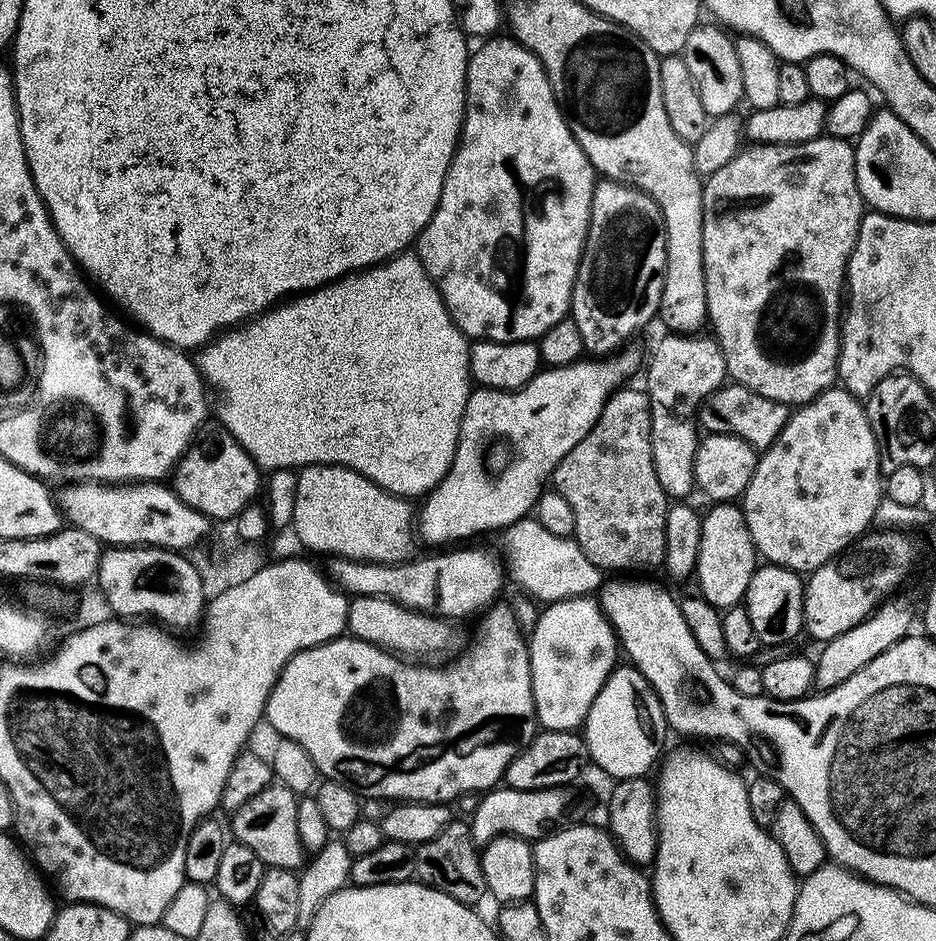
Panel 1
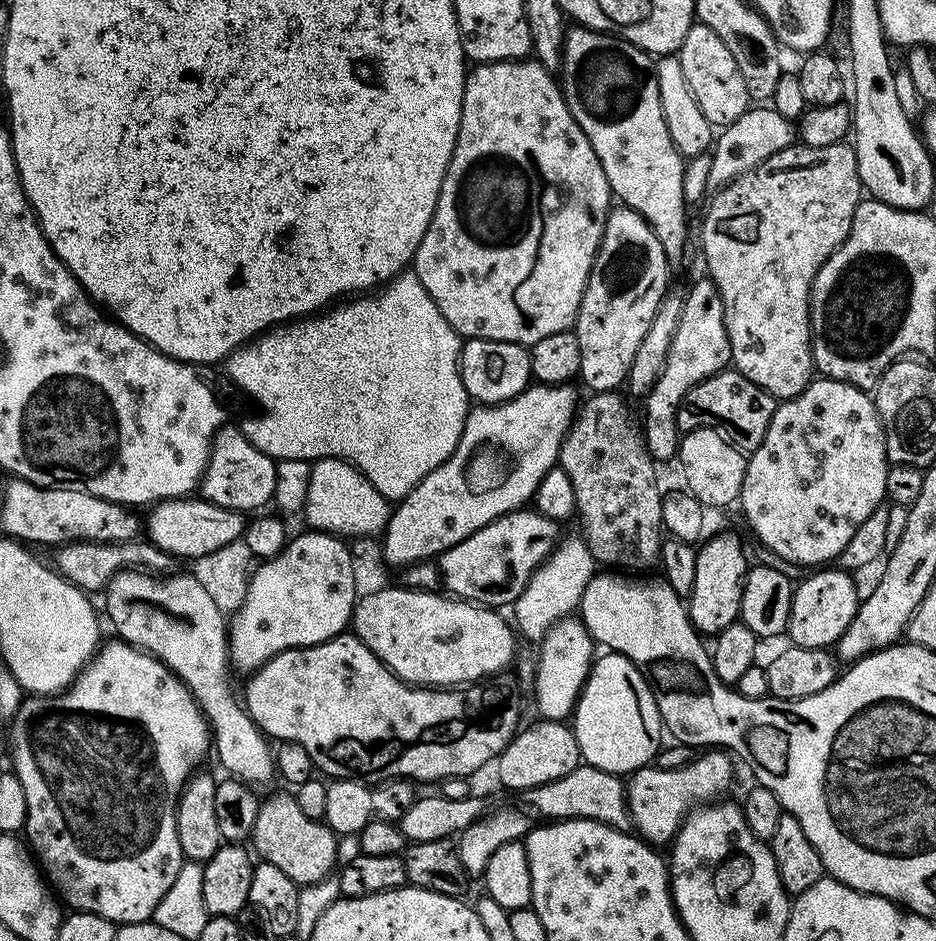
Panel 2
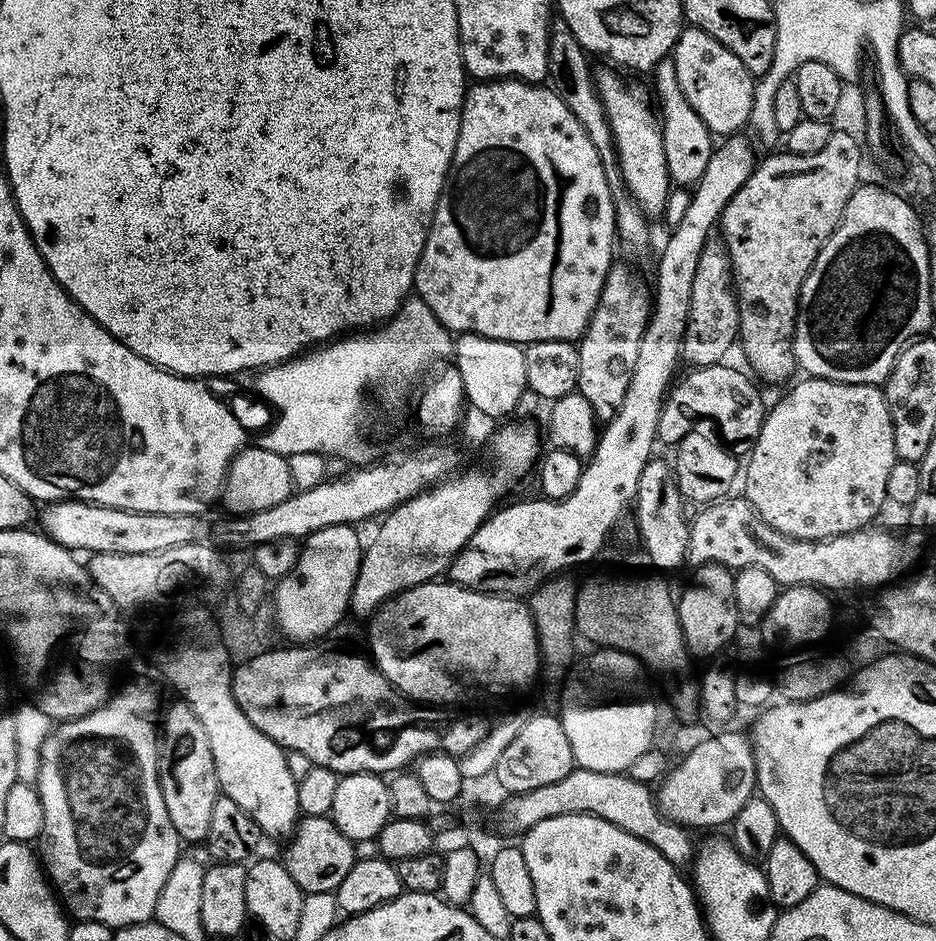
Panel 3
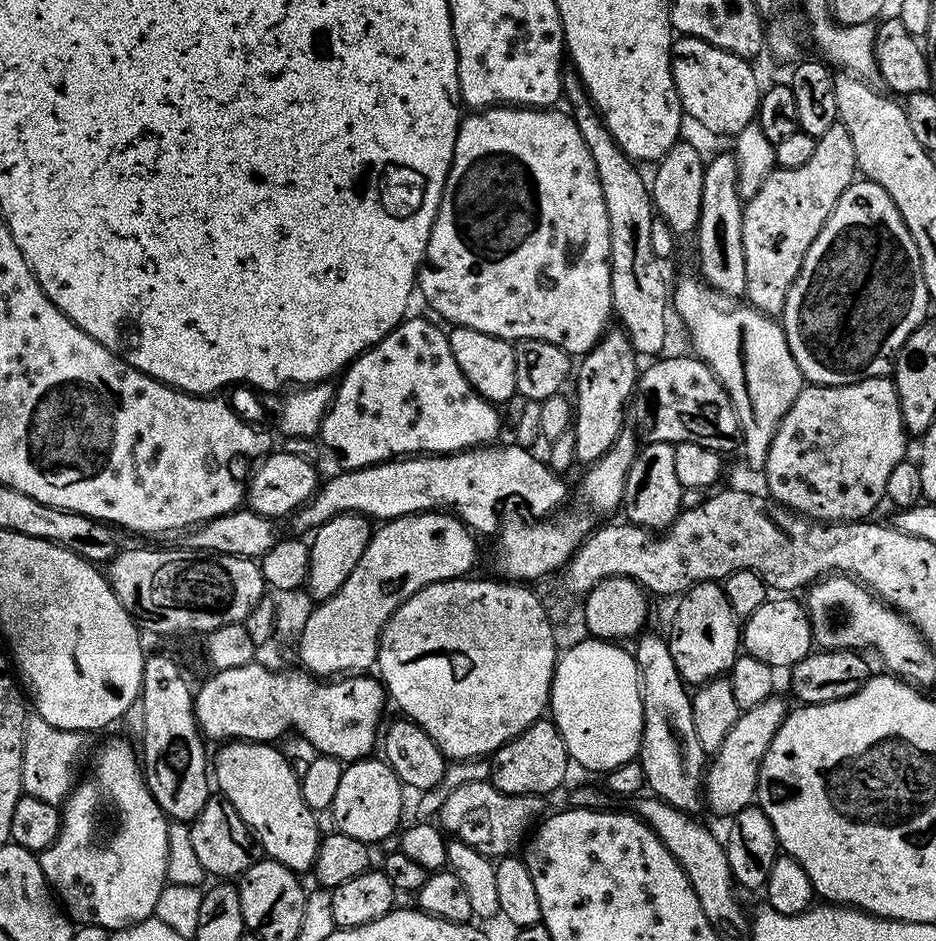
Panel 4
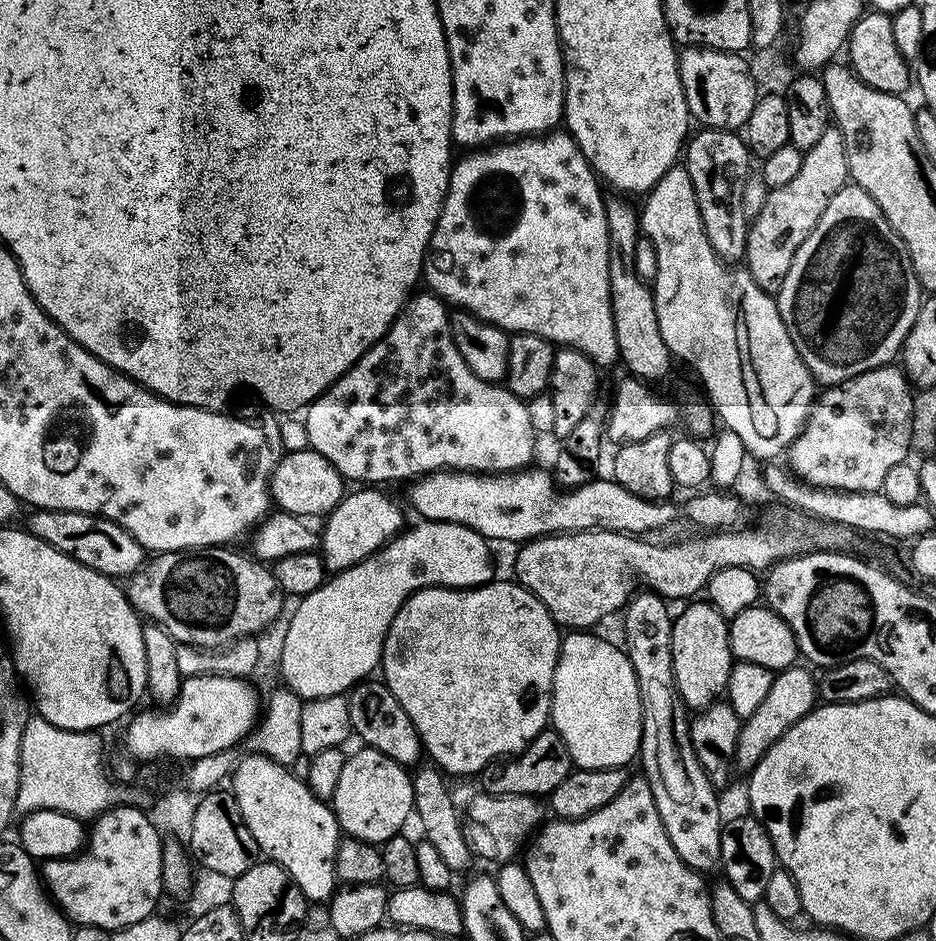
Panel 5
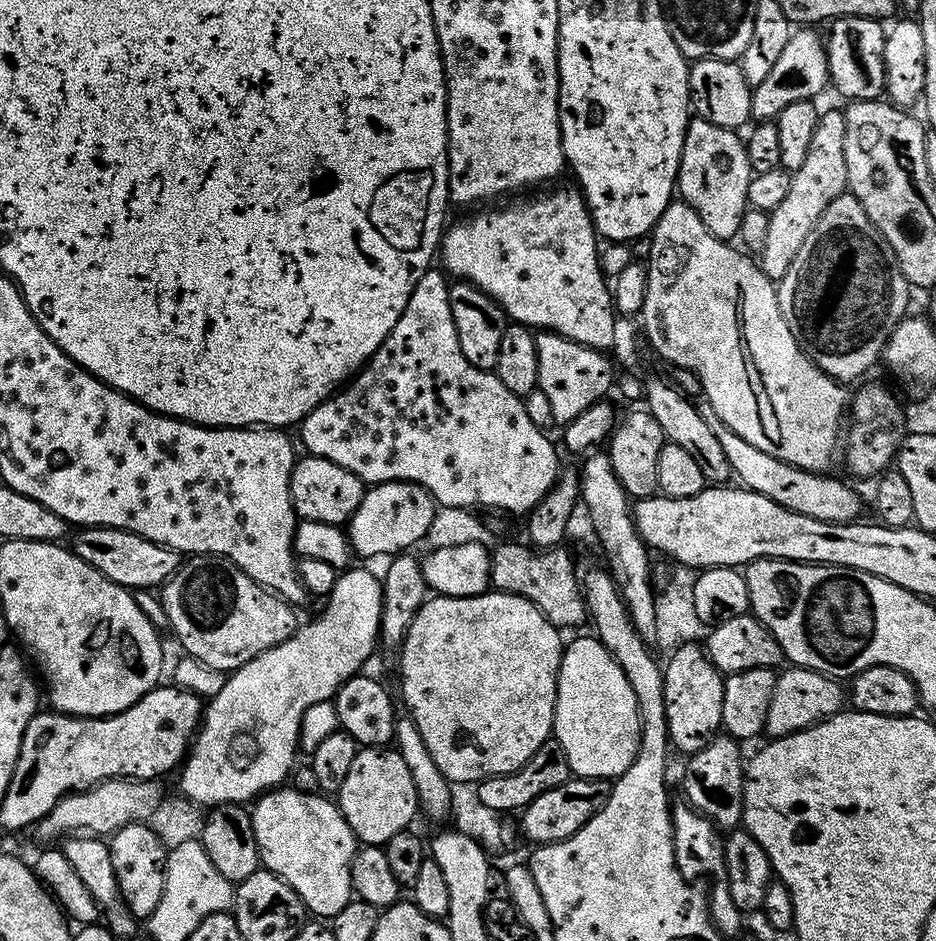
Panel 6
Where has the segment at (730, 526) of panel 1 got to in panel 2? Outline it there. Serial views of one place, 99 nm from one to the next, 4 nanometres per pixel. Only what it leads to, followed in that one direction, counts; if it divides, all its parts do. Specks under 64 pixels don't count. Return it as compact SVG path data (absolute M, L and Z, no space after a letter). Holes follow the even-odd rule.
M728 532L721 536L710 536L699 545L694 566L694 586L691 594L686 597L692 625L697 632L708 638L715 637L716 633L726 630L726 626L740 620L744 577L750 567L750 561L744 557L744 548L738 537L731 536Z

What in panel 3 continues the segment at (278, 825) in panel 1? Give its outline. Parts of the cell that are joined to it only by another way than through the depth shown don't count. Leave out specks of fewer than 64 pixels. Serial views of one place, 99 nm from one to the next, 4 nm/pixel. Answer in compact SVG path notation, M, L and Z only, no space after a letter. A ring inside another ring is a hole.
M301 815L295 828L287 837L288 849L282 855L282 863L290 878L298 882L305 894L311 892L335 893L336 887L342 883L342 878L350 872L358 859L357 845L328 816Z

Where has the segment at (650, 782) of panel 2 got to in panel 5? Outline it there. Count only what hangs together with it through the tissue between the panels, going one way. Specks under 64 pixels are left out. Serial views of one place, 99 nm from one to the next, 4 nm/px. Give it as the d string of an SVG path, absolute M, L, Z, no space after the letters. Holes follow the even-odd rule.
M793 666L775 673L770 686L770 694L766 694L762 706L758 706L758 710L754 710L754 714L750 714L743 721L734 764L739 771L741 768L744 774L751 773L752 769L758 766L758 762L764 757L766 750L770 750L770 746L774 746L774 742L778 742L778 738L782 738L782 734L786 734L786 730L790 726L797 724L801 718L810 714L812 709L817 707L817 677L811 676L807 672L807 670L809 671L807 667L804 667L805 669L800 667Z

